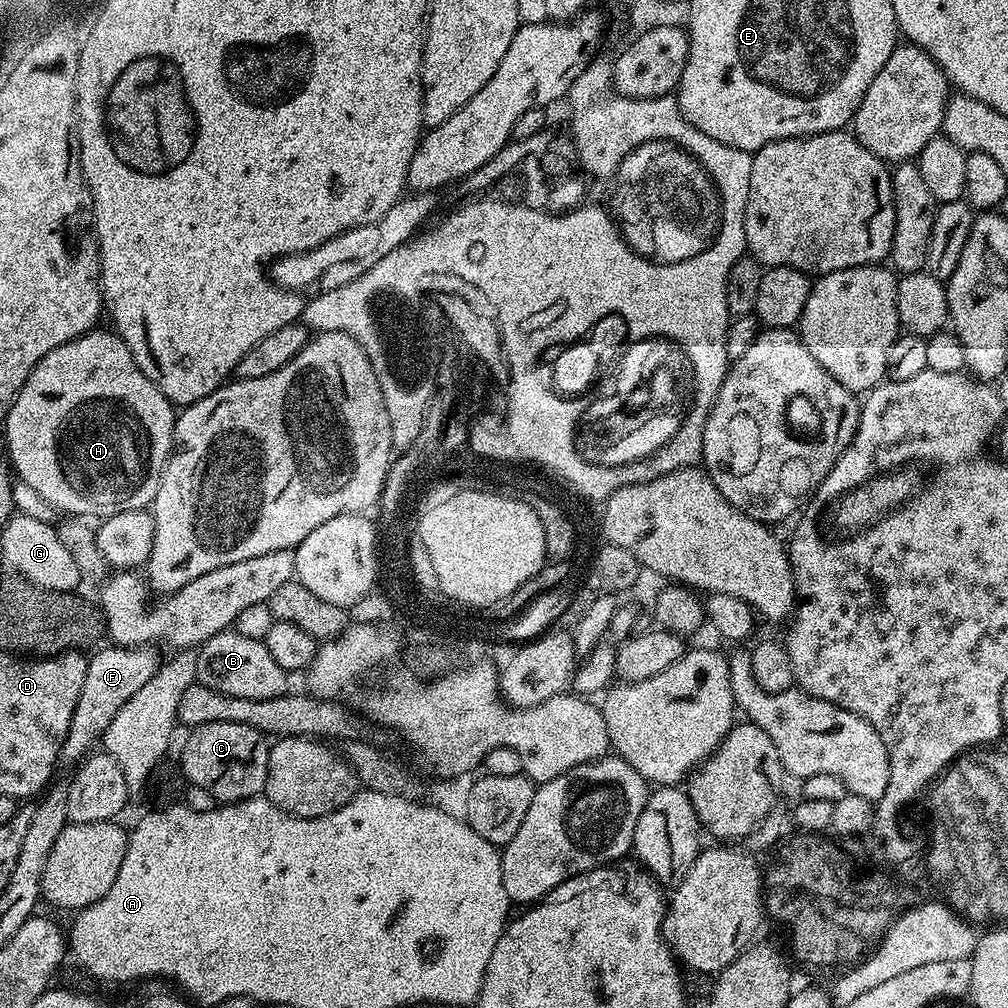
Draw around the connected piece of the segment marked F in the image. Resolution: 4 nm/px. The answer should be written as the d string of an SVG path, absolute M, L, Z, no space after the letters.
M101 647L96 650L101 652L93 651L88 656L86 682L82 682L82 694L78 694L78 706L74 706L74 718L70 718L70 730L66 730L66 738L62 742L61 765L75 765L83 761L103 741L104 731L110 722L114 722L114 714L118 714L118 710L122 710L122 706L126 706L126 702L134 698L134 694L138 694L138 690L142 690L142 686L146 686L146 682L150 682L160 669L162 657L156 653L159 651L155 647L107 647Z

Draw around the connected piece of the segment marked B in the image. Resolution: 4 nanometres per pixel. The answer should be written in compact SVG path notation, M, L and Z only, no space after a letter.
M225 630L214 634L199 645L196 652L196 679L215 692L229 692L238 698L265 700L285 695L289 691L289 673L274 662L262 640L246 638L241 632Z

